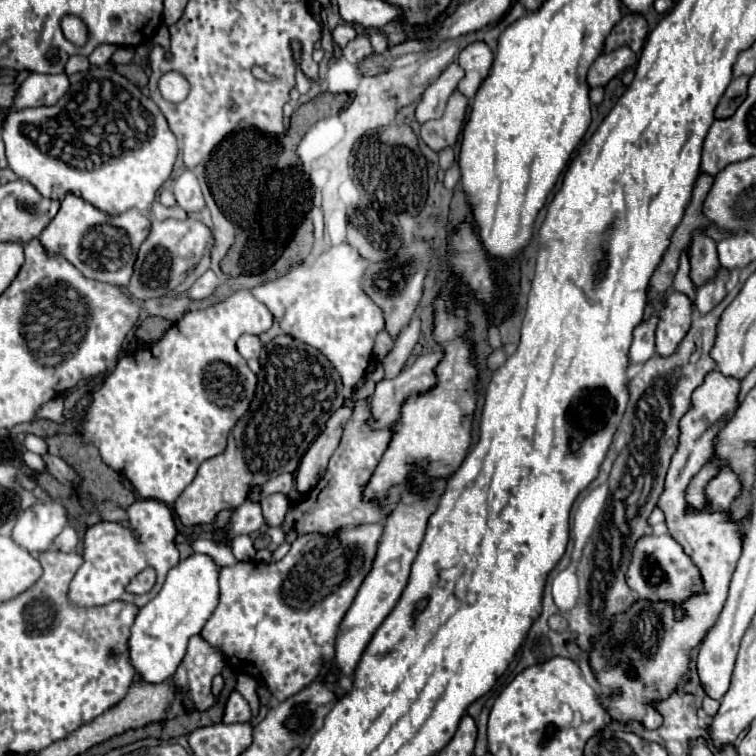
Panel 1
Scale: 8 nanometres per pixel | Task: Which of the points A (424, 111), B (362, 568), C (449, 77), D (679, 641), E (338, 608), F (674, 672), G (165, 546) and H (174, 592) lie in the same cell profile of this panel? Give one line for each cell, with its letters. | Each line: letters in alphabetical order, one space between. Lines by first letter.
A C
B E
D F
G
H

